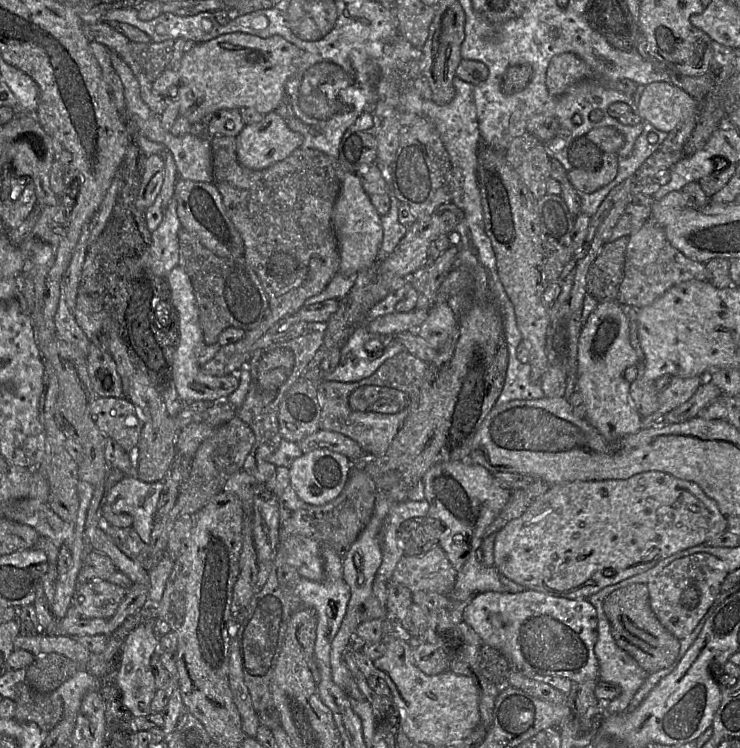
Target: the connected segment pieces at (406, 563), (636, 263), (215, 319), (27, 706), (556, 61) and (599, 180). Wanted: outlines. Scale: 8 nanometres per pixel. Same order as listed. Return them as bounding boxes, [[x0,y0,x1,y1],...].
[[389,545,456,596],[619,218,706,309],[178,227,268,343],[13,682,63,732],[546,52,592,96],[568,152,619,194]]

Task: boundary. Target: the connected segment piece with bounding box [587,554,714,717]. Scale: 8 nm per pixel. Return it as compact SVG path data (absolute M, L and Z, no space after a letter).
M674 554L671 556L662 559L659 561L654 567L638 573L634 576L631 576L625 580L622 580L616 584L606 586L601 589L596 594L591 595L587 600L595 607L596 614L597 614L597 642L594 647L594 652L596 658L599 662L599 678L598 682L606 682L610 684L615 684L620 688L620 694L617 698L609 701L603 706L604 710L604 717L605 715L616 715L620 713L631 713L639 705L644 701L644 699L648 696L651 690L657 685L657 683L667 675L669 675L674 668L679 664L682 657L685 655L689 647L693 644L695 639L698 637L699 633L701 632L706 620L710 617L710 615L714 612L712 607L710 606L704 616L701 618L695 629L685 638L680 640L680 649L679 653L675 659L675 661L667 668L661 669L655 673L648 675L646 671L638 664L638 662L630 656L626 651L621 649L617 643L611 632L611 624L609 622L608 617L604 611L604 600L605 598L612 593L614 590L619 588L625 587L627 585L633 583L642 583L647 584L650 579L656 576L663 568L665 568L668 564L674 561Z

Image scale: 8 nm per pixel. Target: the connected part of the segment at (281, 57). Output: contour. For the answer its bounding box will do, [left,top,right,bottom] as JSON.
[152,32,300,124]

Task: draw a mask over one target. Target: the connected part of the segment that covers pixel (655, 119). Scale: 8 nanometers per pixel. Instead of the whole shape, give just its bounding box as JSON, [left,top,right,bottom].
[637,82,697,133]

